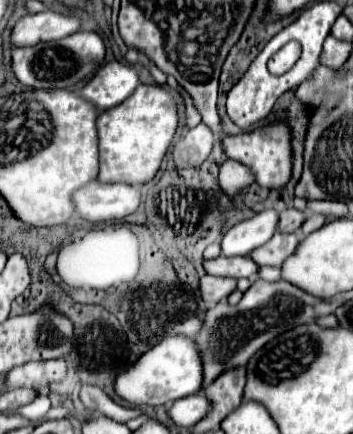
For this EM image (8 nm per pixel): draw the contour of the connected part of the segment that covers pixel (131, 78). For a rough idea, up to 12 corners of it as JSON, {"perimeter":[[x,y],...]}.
{"perimeter":[[105,62],[81,90],[97,110],[127,100],[137,86],[131,66]]}

